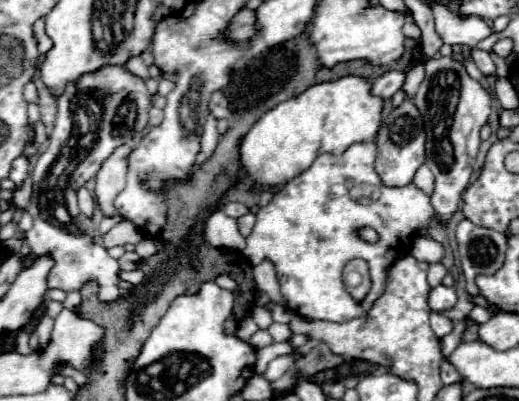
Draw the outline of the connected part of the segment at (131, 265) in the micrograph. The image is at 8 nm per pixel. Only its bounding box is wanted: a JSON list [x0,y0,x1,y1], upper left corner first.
[118,253,142,271]

